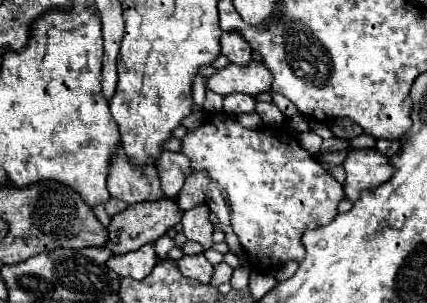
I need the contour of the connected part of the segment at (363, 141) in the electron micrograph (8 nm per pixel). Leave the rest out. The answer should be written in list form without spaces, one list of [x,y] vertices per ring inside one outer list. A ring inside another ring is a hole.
[[[362,134],[358,138],[352,138],[350,140],[350,148],[374,148],[376,146],[376,138],[374,136],[368,136],[368,134]]]

